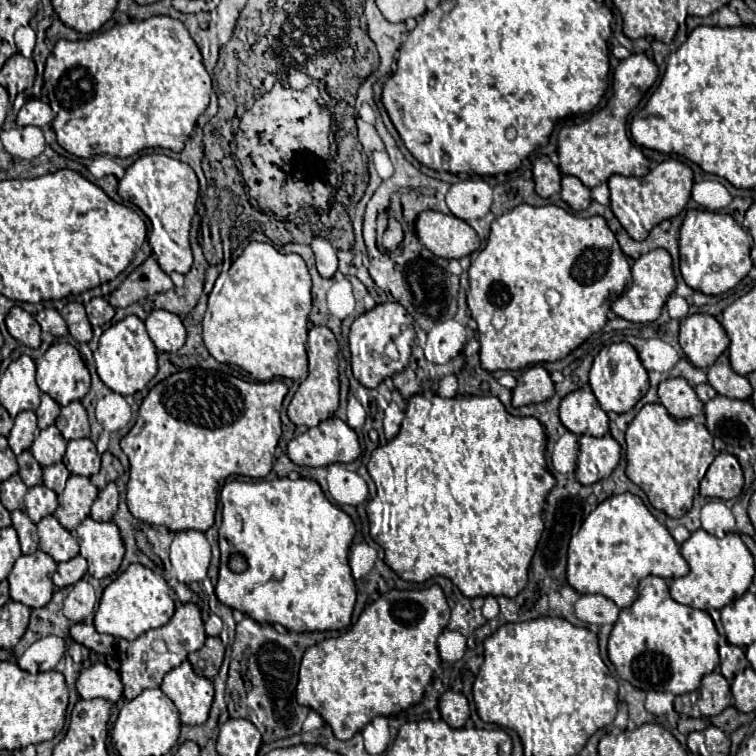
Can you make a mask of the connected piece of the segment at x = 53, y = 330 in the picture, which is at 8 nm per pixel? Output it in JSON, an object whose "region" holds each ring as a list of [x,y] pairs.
{"region":[[[45,308],[35,316],[36,321],[42,326],[42,332],[50,332],[52,336],[60,338],[68,334],[68,326],[62,316],[54,308]]]}

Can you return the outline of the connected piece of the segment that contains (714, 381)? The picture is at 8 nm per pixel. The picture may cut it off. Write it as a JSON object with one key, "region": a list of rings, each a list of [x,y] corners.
{"region":[[[722,354],[710,368],[708,368],[708,384],[726,398],[734,398],[734,400],[748,400],[752,394],[752,386],[746,380],[746,376],[736,374],[730,368],[728,356]]]}

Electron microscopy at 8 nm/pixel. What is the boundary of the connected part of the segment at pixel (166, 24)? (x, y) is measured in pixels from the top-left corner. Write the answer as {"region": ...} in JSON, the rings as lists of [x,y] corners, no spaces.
{"region":[[[152,16],[148,20],[140,20],[140,22],[128,22],[128,24],[116,24],[114,28],[94,34],[86,40],[60,40],[52,54],[46,60],[46,70],[44,70],[44,90],[48,94],[48,102],[50,108],[56,112],[56,120],[52,122],[52,128],[56,132],[58,144],[68,150],[74,156],[80,158],[92,158],[92,156],[118,156],[118,158],[128,158],[134,156],[136,152],[144,150],[144,148],[168,148],[174,152],[180,152],[184,148],[184,142],[188,140],[188,136],[192,134],[198,116],[208,108],[208,98],[210,98],[210,90],[212,90],[212,80],[202,64],[202,56],[198,46],[194,44],[194,40],[190,38],[188,30],[184,28],[184,24],[180,20],[174,20],[170,16]]]}

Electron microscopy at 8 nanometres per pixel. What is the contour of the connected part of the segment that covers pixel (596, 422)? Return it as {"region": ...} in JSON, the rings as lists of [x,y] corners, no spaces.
{"region":[[[574,390],[564,396],[560,402],[560,420],[578,436],[604,436],[608,432],[608,416],[590,390]]]}

